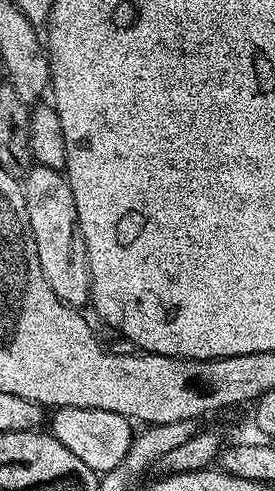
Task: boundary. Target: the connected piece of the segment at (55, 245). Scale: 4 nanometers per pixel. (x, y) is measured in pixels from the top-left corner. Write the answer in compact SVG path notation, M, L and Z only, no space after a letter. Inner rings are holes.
M31 165L25 174L26 179L23 177L20 185L24 204L28 208L28 224L36 240L36 256L40 256L44 280L52 284L52 292L56 292L62 302L75 308L85 307L90 300L90 269L84 244L76 240L78 213L72 188L63 171L47 166Z

